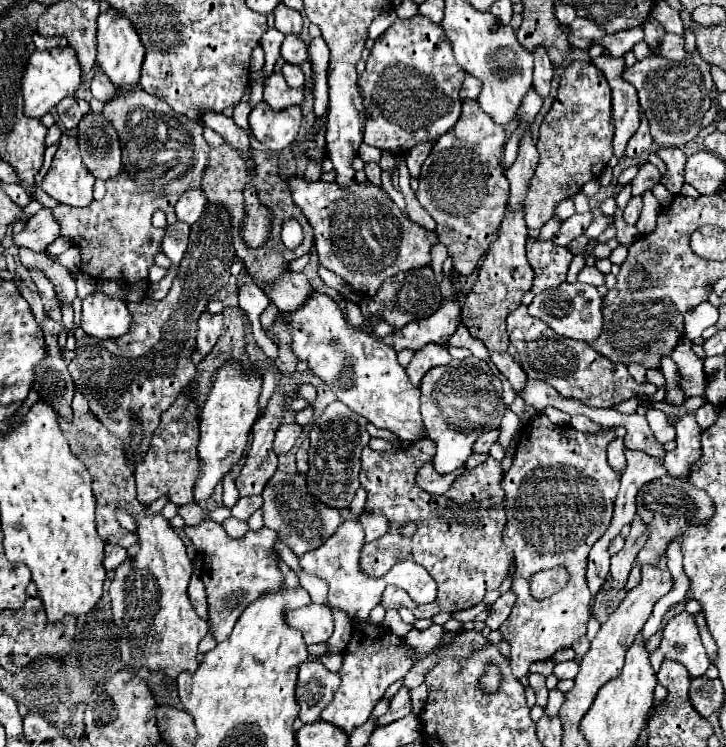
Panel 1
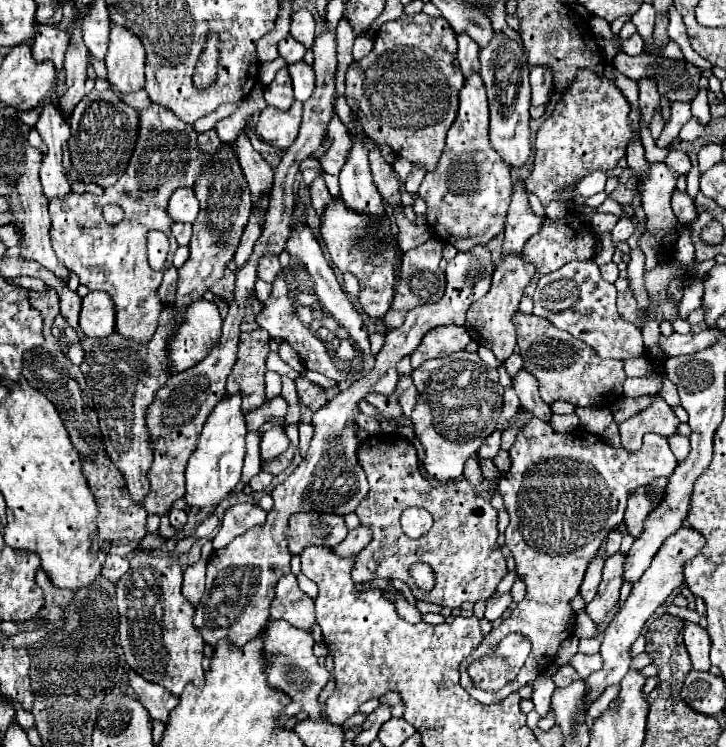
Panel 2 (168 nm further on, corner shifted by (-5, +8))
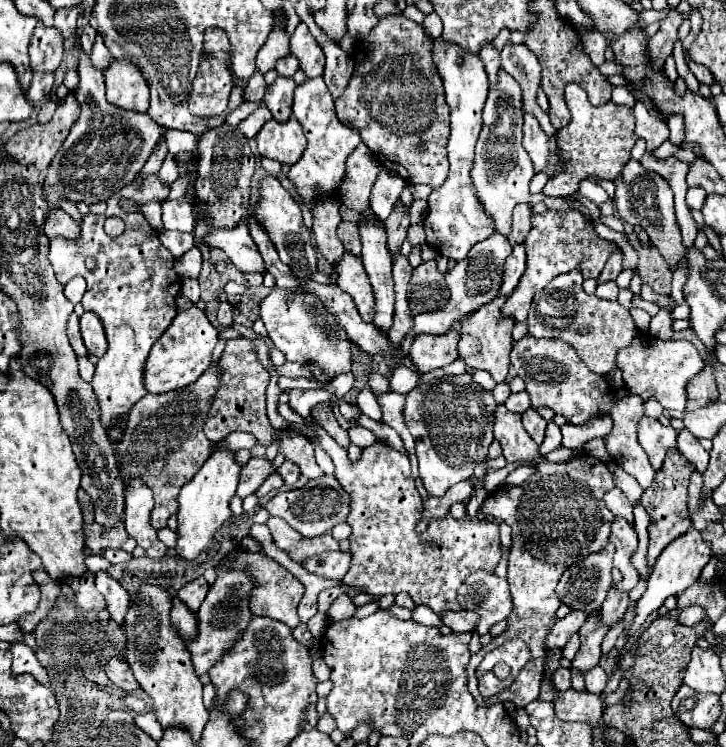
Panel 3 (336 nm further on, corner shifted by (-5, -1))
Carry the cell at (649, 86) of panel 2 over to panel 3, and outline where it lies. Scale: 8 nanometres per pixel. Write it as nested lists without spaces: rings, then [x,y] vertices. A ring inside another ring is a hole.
[[[674,9],[670,11],[670,15],[662,21],[660,25],[660,31],[650,37],[650,43],[648,43],[648,53],[650,53],[650,59],[652,59],[652,65],[656,69],[662,69],[664,65],[664,59],[672,53],[672,47],[678,39],[678,29],[682,25],[682,17],[680,13]]]

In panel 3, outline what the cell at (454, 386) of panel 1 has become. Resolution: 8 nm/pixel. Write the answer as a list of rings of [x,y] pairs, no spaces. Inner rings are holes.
[[[470,375],[434,379],[406,395],[404,423],[416,441],[420,479],[430,497],[442,497],[458,481],[470,479],[474,467],[486,459],[494,439],[490,433],[490,413],[494,409],[492,393],[476,387]]]

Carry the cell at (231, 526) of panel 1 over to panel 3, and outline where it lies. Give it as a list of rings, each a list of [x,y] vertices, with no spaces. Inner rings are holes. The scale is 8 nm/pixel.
[[[342,551],[322,553],[322,557],[312,557],[304,565],[306,571],[324,579],[334,579],[334,581],[342,581],[348,567],[350,567],[350,553],[342,553]]]

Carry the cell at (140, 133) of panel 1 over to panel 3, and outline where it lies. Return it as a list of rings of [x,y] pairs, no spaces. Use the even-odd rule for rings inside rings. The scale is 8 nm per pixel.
[[[150,175],[142,183],[126,185],[118,195],[108,199],[108,209],[104,219],[120,217],[126,223],[126,229],[120,237],[110,237],[104,231],[102,215],[84,215],[82,235],[78,241],[52,239],[50,241],[50,263],[56,273],[56,279],[66,285],[72,277],[82,275],[88,283],[88,289],[82,297],[82,307],[100,317],[108,351],[96,363],[96,373],[92,387],[100,405],[100,423],[106,431],[114,429],[118,421],[130,411],[130,407],[146,395],[142,385],[144,363],[152,345],[164,335],[164,331],[174,321],[176,297],[182,287],[182,279],[174,271],[174,257],[160,243],[158,233],[148,225],[140,211],[124,211],[120,199],[130,199],[138,205],[148,201],[164,201],[168,197],[168,187],[158,181],[158,175]],[[86,257],[96,257],[96,269],[88,271],[84,267]]]

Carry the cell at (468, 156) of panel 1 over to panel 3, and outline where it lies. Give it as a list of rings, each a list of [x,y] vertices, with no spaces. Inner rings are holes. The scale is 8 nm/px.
[[[438,37],[432,41],[432,61],[438,69],[438,75],[444,83],[446,89],[446,103],[450,105],[450,141],[448,141],[448,159],[450,159],[450,173],[444,181],[442,187],[430,193],[428,197],[428,215],[424,219],[424,231],[426,231],[426,243],[430,243],[440,255],[460,261],[468,255],[468,251],[482,239],[490,237],[494,233],[494,225],[490,225],[490,219],[486,213],[482,213],[482,207],[478,205],[478,199],[474,197],[474,185],[470,185],[470,169],[472,169],[472,159],[474,159],[474,147],[482,129],[482,109],[488,97],[488,77],[482,65],[482,59],[476,53],[470,53],[468,49],[462,49],[456,43],[448,43],[446,39]]]

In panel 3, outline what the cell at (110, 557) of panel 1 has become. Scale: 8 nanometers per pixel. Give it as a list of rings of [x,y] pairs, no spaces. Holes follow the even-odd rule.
[[[104,571],[96,573],[96,587],[106,597],[110,619],[116,621],[118,625],[122,625],[124,617],[126,617],[126,611],[130,607],[130,595],[128,595],[128,591],[118,581],[114,581],[112,577],[108,577]]]

